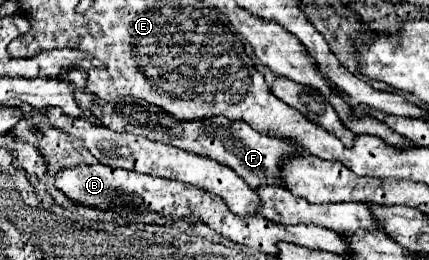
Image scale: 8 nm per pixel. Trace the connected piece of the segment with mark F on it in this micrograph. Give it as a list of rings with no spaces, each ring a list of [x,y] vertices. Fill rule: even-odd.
[[[69,70],[57,74],[57,78],[69,82],[75,86],[75,102],[83,112],[89,112],[99,118],[99,124],[105,128],[111,128],[115,132],[129,132],[137,136],[145,136],[155,142],[163,142],[175,148],[183,148],[187,152],[195,152],[199,156],[207,156],[213,160],[221,160],[229,168],[233,168],[249,188],[257,188],[259,184],[279,184],[279,160],[283,156],[295,154],[295,146],[287,144],[287,140],[275,140],[269,136],[263,136],[255,132],[251,126],[243,122],[231,122],[225,116],[215,116],[211,120],[197,120],[189,124],[179,124],[177,120],[171,120],[165,112],[159,112],[159,108],[151,108],[151,104],[143,104],[143,100],[135,100],[133,96],[125,98],[115,98],[111,104],[103,104],[95,100],[95,96],[83,94],[83,84],[85,84],[85,72],[83,70]]]

